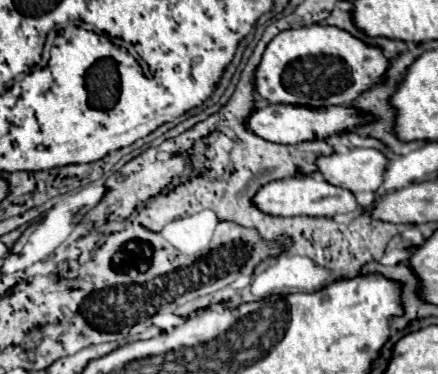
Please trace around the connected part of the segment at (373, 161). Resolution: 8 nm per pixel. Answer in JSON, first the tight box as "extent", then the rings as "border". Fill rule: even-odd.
{"extent":[316,148,384,194],"border":[[[354,148],[344,154],[320,156],[320,160],[316,160],[316,170],[326,182],[346,188],[354,194],[376,192],[376,188],[382,184],[384,168],[384,154],[372,148]]]}

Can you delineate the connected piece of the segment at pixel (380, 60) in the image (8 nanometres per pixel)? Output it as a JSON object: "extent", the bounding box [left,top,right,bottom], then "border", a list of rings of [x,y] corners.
{"extent":[254,24,388,106],"border":[[[312,24],[308,28],[284,30],[266,46],[260,66],[254,70],[254,90],[272,104],[294,106],[340,106],[356,100],[364,90],[384,78],[388,60],[380,48],[370,48],[346,30]]]}

